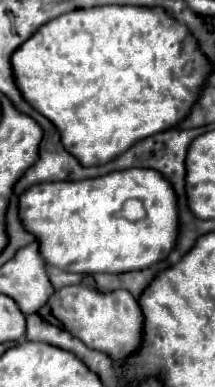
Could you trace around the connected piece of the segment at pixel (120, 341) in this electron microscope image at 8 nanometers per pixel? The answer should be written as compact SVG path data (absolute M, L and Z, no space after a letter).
M90 282L72 284L56 290L48 300L48 308L52 308L52 316L60 322L64 330L82 340L88 348L106 352L114 360L122 360L140 346L144 318L136 298L128 290L100 292L90 286Z

